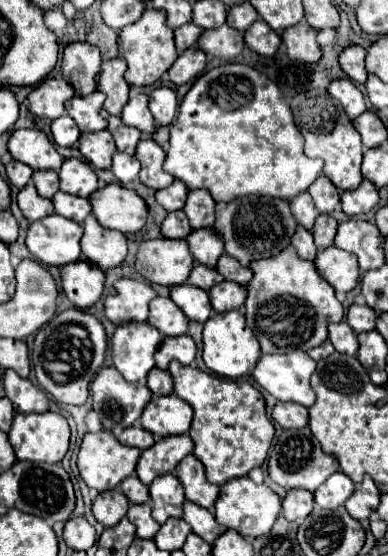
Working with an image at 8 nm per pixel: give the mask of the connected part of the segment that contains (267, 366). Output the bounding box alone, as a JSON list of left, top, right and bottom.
[253,352,315,408]

